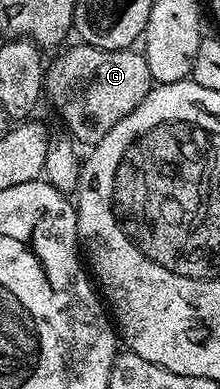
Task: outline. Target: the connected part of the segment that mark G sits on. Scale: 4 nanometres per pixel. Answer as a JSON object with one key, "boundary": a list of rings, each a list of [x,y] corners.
{"boundary":[[[88,45],[76,46],[70,51],[62,50],[62,55],[48,64],[43,95],[53,102],[54,109],[69,126],[68,134],[78,144],[92,145],[103,141],[127,113],[134,111],[155,84],[140,50],[108,51]]]}

